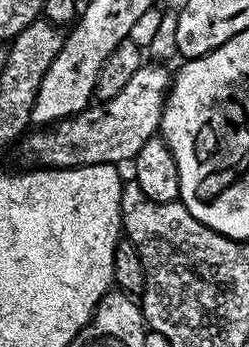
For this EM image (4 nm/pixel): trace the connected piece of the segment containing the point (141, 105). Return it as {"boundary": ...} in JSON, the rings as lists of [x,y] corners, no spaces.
{"boundary":[[[147,63],[143,64],[140,69],[136,70],[136,76],[132,76],[132,80],[128,80],[128,84],[124,88],[120,88],[120,92],[116,92],[116,96],[105,99],[101,104],[102,106],[97,106],[97,104],[91,104],[86,107],[86,109],[79,112],[79,114],[74,114],[70,118],[65,118],[63,122],[53,123],[45,128],[34,128],[29,131],[28,139],[30,138],[30,150],[32,153],[38,157],[37,165],[42,168],[53,168],[56,170],[70,170],[74,166],[95,166],[96,164],[104,164],[109,166],[111,164],[123,164],[122,162],[129,163],[136,156],[136,152],[140,152],[140,148],[150,138],[155,137],[155,134],[159,131],[162,122],[162,112],[166,103],[166,95],[169,93],[169,86],[172,81],[172,76],[170,72],[164,68],[165,65]]]}

